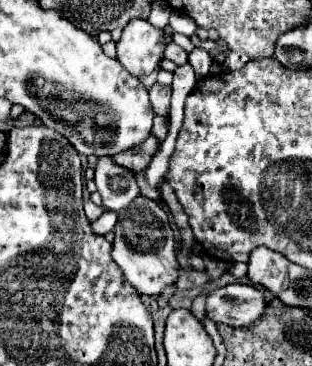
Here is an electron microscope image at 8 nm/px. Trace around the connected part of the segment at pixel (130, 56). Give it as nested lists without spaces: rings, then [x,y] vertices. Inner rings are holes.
[[[134,18],[116,44],[118,62],[134,76],[146,76],[158,68],[166,50],[166,30],[152,26],[148,20]]]

